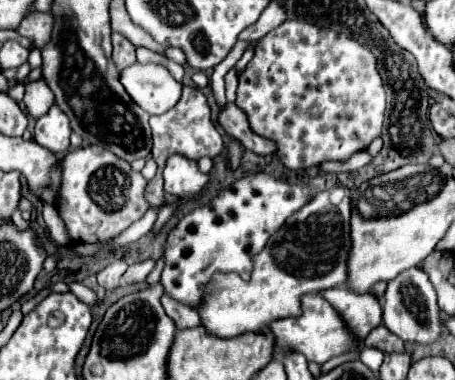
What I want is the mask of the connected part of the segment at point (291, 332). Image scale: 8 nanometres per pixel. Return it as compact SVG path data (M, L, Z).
M306 295L302 299L302 315L300 317L288 317L288 319L278 319L274 323L270 323L270 331L276 337L276 351L274 355L282 355L284 351L292 349L292 351L300 351L306 355L308 361L316 361L316 363L326 363L332 357L344 355L344 353L352 353L358 351L362 341L350 331L350 327L346 325L346 321L342 319L342 315L338 311L334 311L334 307L320 295Z

